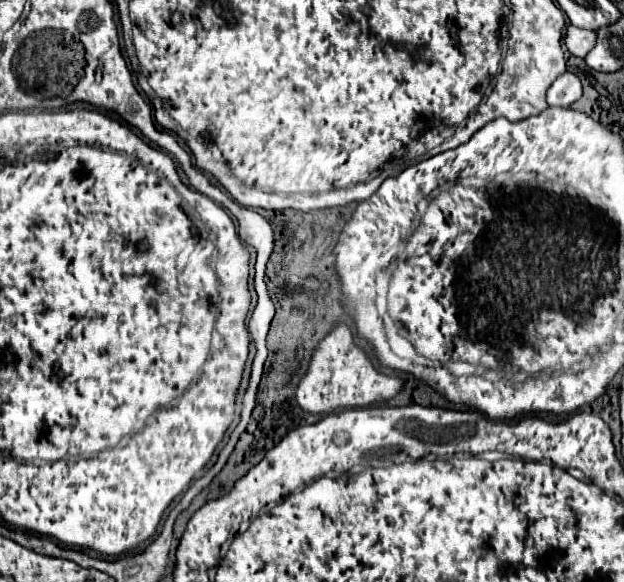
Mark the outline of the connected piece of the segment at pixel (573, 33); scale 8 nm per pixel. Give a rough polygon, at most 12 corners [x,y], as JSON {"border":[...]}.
{"border":[[567,25],[565,45],[585,57],[595,45],[595,31]]}

